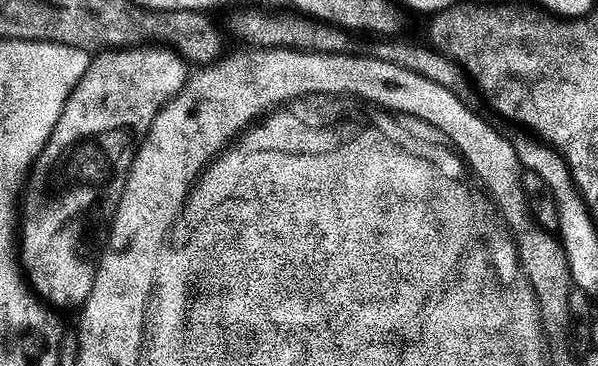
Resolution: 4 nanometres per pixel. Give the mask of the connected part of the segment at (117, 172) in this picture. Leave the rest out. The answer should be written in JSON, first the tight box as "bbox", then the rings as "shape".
{"bbox":[18,44,190,308],"shape":[[[145,44],[131,48],[108,48],[103,52],[97,53],[95,57],[89,61],[82,80],[78,80],[74,92],[70,92],[70,96],[62,108],[62,116],[58,116],[58,124],[52,126],[52,131],[46,140],[46,144],[40,149],[40,155],[32,162],[30,176],[24,179],[22,197],[18,202],[18,214],[22,219],[18,226],[18,262],[22,267],[22,274],[26,279],[27,285],[31,287],[49,307],[61,308],[60,306],[76,306],[75,308],[80,308],[83,307],[85,300],[90,296],[90,290],[94,288],[94,280],[96,279],[98,255],[103,251],[108,241],[110,223],[113,216],[116,215],[116,209],[120,204],[120,197],[124,192],[124,185],[128,180],[128,174],[131,172],[132,162],[136,159],[136,151],[144,135],[148,133],[150,124],[154,124],[154,118],[158,116],[160,109],[162,109],[167,102],[170,102],[178,91],[187,87],[190,81],[188,70],[190,71],[189,63],[185,62],[184,59],[181,58],[180,55],[175,54],[174,51],[159,44]]]}

